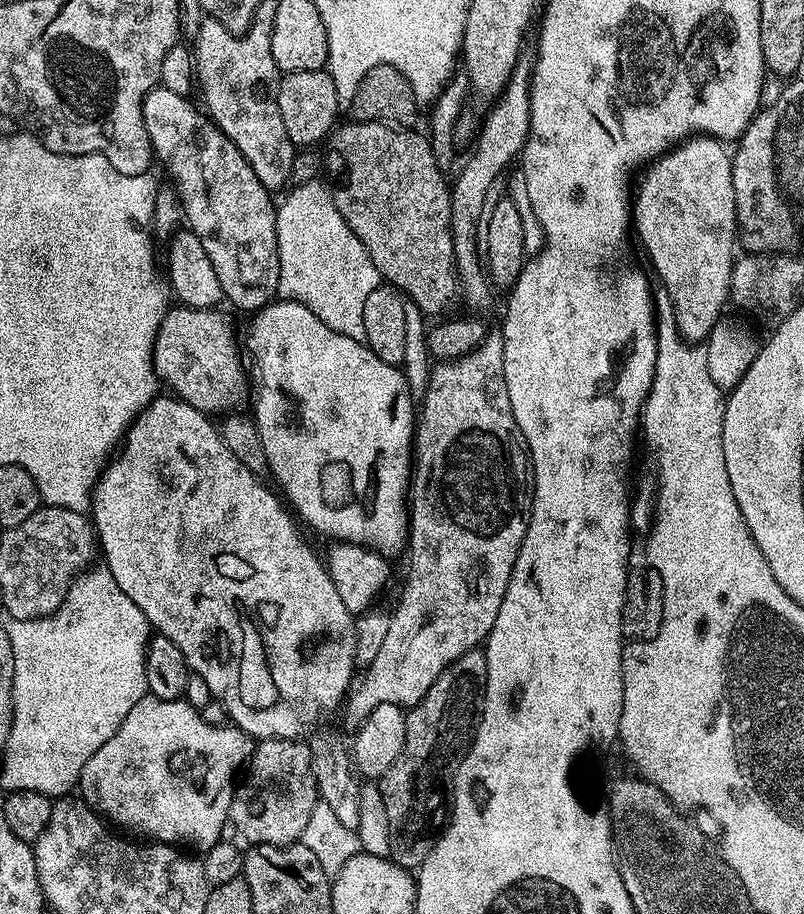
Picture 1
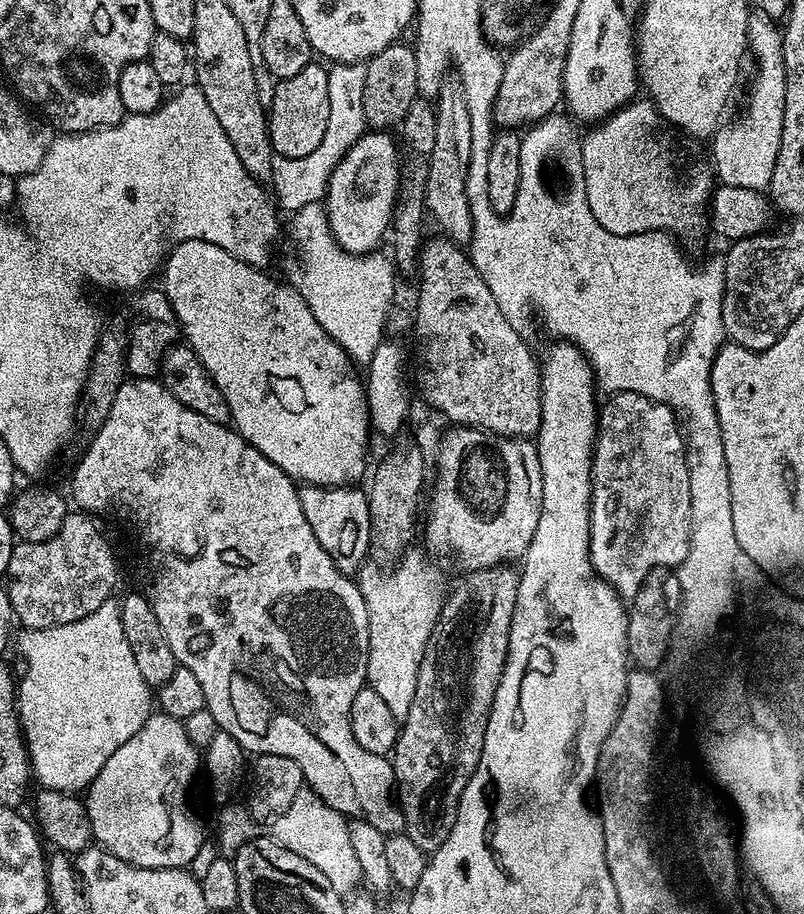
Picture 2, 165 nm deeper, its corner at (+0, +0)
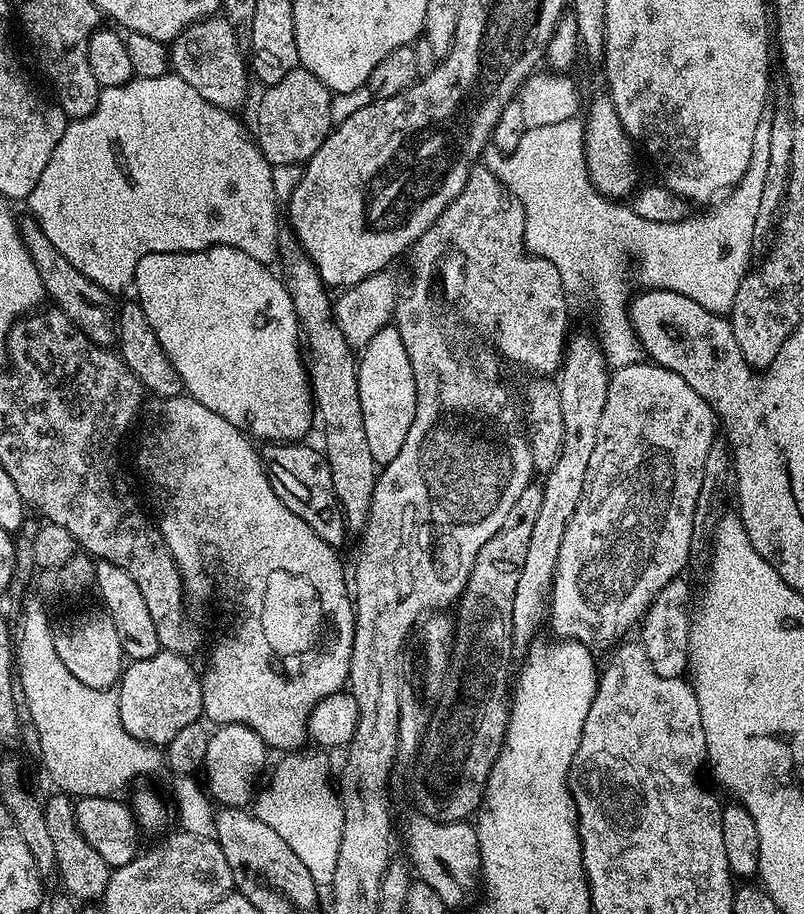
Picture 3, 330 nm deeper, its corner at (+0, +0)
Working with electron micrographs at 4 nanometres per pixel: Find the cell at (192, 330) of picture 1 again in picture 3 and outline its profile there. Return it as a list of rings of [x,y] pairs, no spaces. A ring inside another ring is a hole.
[[[34,218],[27,219],[19,221],[20,236],[24,239],[26,250],[42,278],[42,286],[47,299],[59,308],[62,314],[66,314],[66,318],[70,318],[70,322],[74,322],[74,326],[81,328],[94,343],[111,345],[116,335],[116,316],[114,315],[114,304],[112,308],[112,300],[108,297],[110,295],[109,289],[98,286],[98,282],[86,278],[86,274],[79,272],[53,246],[50,238],[40,228],[40,223]]]

